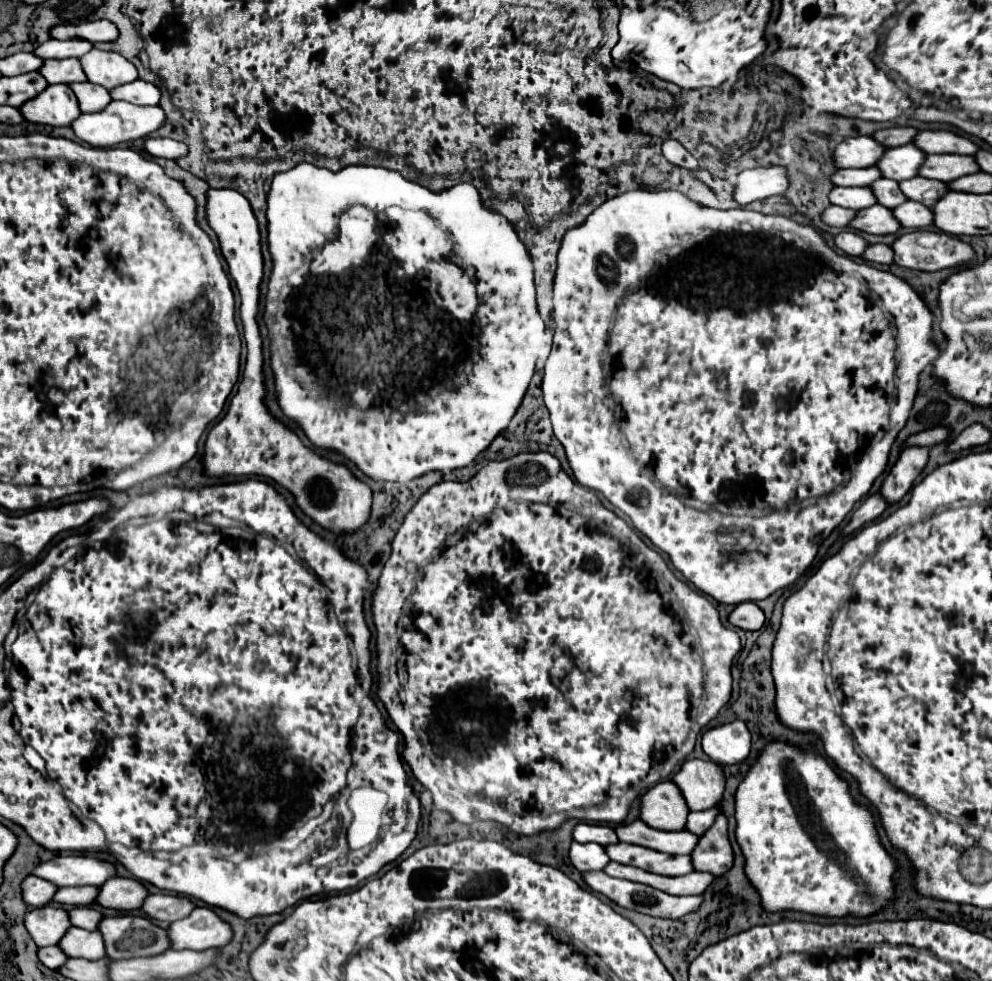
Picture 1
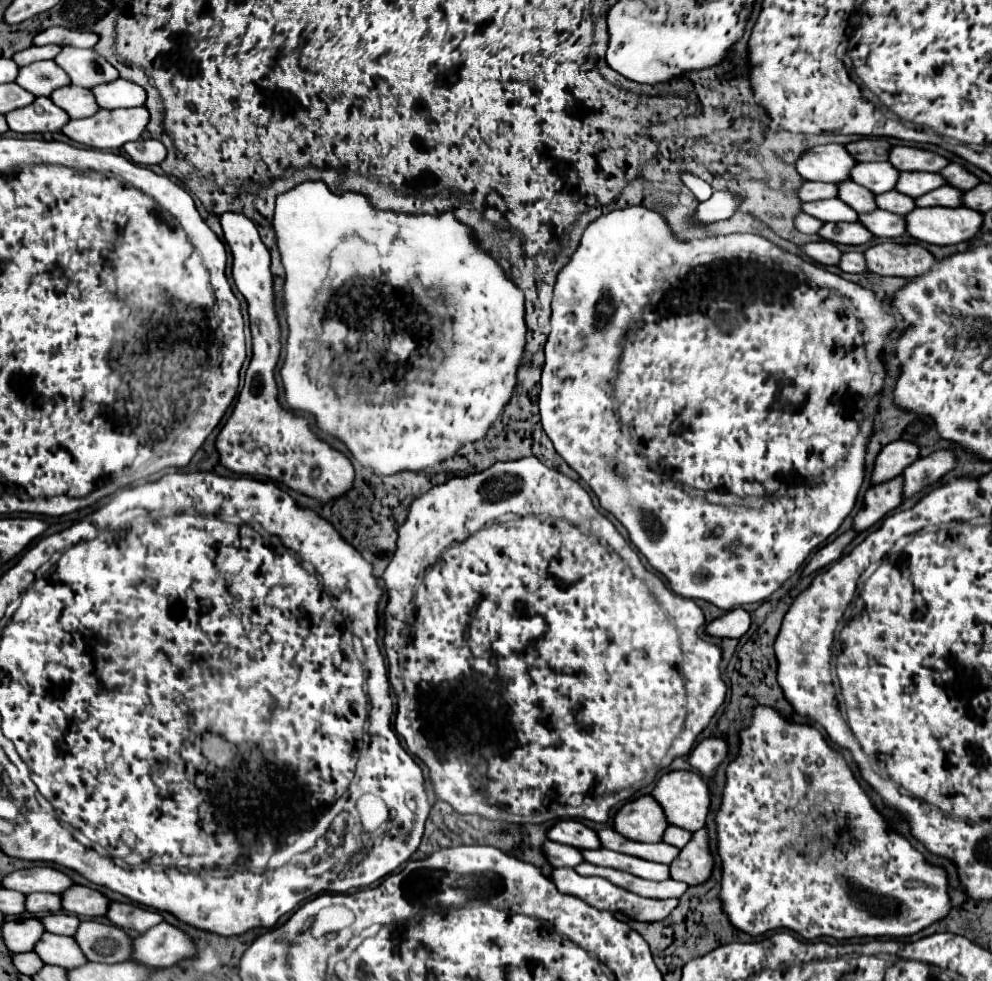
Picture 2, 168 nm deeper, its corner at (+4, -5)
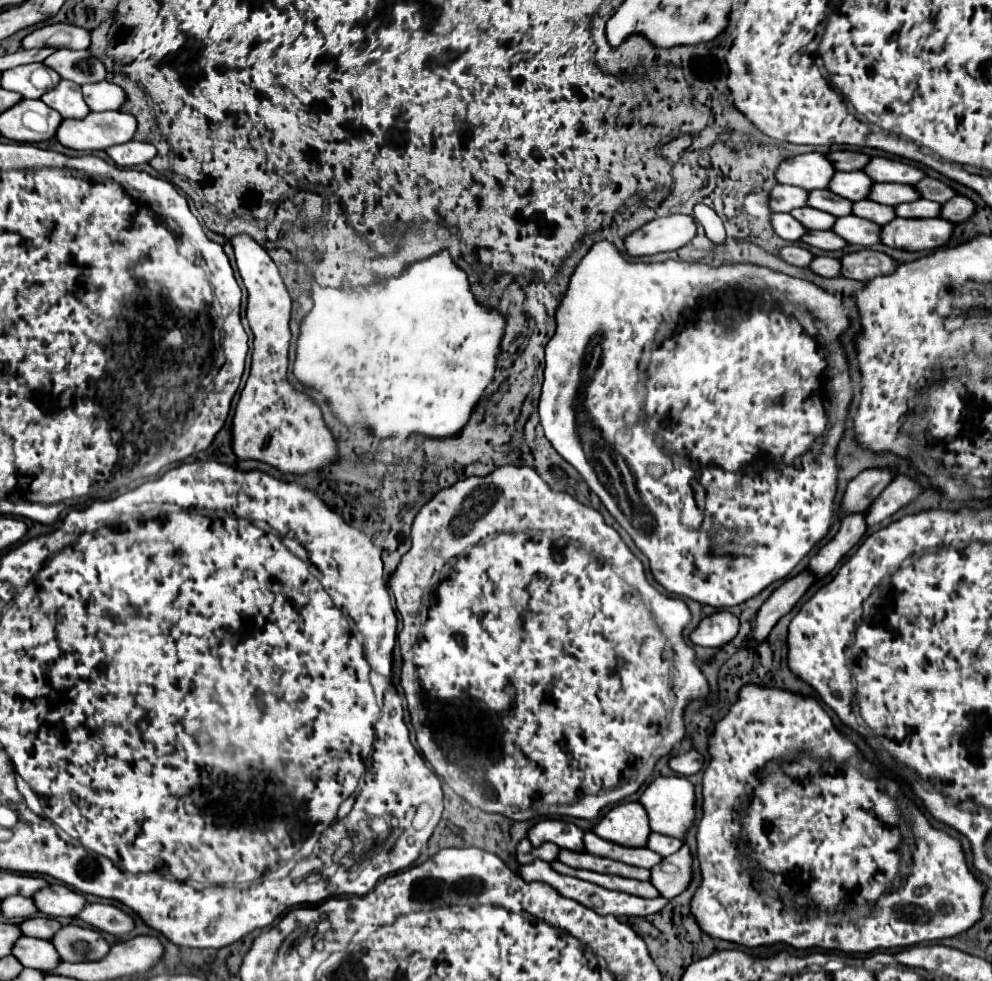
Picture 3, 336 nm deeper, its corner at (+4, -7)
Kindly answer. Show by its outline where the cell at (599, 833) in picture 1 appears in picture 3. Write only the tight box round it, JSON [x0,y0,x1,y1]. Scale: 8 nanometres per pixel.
[529,819,585,851]

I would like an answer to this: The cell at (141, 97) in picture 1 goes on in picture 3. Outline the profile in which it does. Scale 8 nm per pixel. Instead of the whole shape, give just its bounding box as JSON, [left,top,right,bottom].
[81,81,127,111]

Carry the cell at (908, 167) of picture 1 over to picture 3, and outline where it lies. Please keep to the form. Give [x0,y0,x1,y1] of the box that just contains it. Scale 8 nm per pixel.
[829,171,873,201]

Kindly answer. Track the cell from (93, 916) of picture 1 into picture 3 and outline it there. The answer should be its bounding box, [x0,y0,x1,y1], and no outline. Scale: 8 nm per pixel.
[21,915,63,939]

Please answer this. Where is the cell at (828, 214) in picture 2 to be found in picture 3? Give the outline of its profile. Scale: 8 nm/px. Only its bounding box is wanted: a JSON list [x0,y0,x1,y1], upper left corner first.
[791,207,837,231]

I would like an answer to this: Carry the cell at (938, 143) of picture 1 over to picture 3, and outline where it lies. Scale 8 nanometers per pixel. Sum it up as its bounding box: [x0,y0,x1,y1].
[865,157,925,185]

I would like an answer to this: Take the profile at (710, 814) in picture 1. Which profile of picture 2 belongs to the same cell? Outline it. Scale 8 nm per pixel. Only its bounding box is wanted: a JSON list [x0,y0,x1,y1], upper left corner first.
[663,825,691,849]

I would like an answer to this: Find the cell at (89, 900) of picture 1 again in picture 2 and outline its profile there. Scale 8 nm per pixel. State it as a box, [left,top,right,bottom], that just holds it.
[25,893,61,915]

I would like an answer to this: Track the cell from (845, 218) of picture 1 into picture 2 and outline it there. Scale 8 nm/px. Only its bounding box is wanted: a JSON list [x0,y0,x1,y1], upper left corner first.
[795,213,821,233]

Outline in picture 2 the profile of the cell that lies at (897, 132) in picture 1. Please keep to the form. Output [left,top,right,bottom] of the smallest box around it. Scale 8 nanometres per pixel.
[845,139,891,163]

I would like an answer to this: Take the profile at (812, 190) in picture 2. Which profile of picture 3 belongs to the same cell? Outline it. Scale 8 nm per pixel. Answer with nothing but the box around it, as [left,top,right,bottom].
[769,185,809,213]

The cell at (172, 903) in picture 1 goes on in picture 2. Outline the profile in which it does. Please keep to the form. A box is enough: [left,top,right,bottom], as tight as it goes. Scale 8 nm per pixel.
[105,901,163,933]

